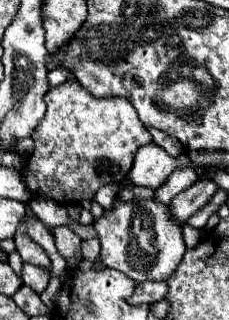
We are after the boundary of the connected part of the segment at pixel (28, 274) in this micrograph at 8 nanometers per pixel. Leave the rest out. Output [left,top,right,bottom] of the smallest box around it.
[22,263,50,293]

